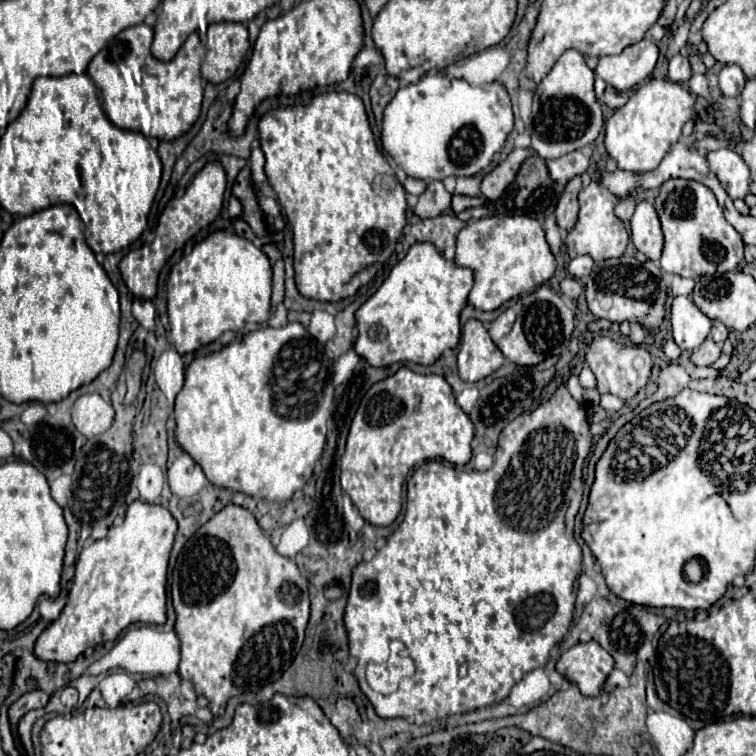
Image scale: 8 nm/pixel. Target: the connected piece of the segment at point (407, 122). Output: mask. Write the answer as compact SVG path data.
M434 71L424 73L416 83L400 87L386 105L382 145L408 177L442 181L446 177L470 177L486 169L494 155L502 151L512 127L512 101L500 83L476 87L464 79L450 79L446 73Z

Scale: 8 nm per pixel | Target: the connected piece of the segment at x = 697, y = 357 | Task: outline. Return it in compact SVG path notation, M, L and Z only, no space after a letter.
M708 337L708 339L692 353L690 361L700 367L700 365L712 365L718 357L720 357L720 345L714 343L712 337Z

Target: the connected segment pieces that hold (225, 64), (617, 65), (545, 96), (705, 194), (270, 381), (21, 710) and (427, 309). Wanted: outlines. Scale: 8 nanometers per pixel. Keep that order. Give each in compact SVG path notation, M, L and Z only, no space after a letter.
M228 21L208 25L208 51L202 61L202 77L210 83L224 83L230 79L251 49L248 38L244 23Z
M646 35L642 41L626 47L620 55L602 57L594 71L616 91L628 91L634 85L640 85L652 73L656 59L658 47Z
M568 49L556 61L552 71L540 81L540 85L538 85L536 93L534 93L534 105L532 105L532 149L544 159L562 157L566 153L572 153L572 151L578 151L578 149L590 145L598 137L602 125L604 125L602 109L600 109L600 103L596 101L596 95L594 95L594 71L586 65L586 59L584 59L584 55L580 51Z
M670 179L660 187L654 205L664 231L662 269L666 273L696 279L718 271L732 271L740 265L742 237L724 219L714 193L706 185L688 179Z
M288 323L288 325L278 327L278 329L276 327L264 327L258 331L250 331L242 339L234 339L226 347L222 347L220 351L210 353L206 357L198 357L188 365L186 383L184 383L184 389L176 395L176 407L174 407L176 441L180 443L180 447L184 451L188 451L200 463L200 467L204 469L210 483L226 487L226 489L242 491L246 495L258 495L258 497L268 499L268 501L288 501L312 477L314 465L320 459L324 443L326 443L326 421L330 417L332 395L334 395L334 385L328 383L328 379L330 379L330 363L326 357L324 343L316 341L306 331L306 327L302 323Z
M40 689L30 691L30 693L24 693L24 695L10 707L10 711L8 711L10 723L12 723L12 725L18 725L18 721L22 719L24 713L28 713L28 711L32 711L32 709L38 709L38 707L44 707L44 705L48 703L48 699L50 699L50 695L48 695L46 691L40 691Z
M414 243L406 257L398 261L378 291L356 311L358 339L354 351L368 359L374 367L386 367L396 361L410 361L420 365L432 365L446 349L454 349L460 341L460 311L466 305L468 293L474 285L474 273L468 267L460 267L444 255L432 243Z

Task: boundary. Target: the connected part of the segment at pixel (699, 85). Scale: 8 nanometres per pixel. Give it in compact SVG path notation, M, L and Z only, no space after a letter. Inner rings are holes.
M692 75L690 81L688 81L688 89L694 93L694 95L700 95L700 97L710 97L710 89L708 89L708 79L704 75Z

